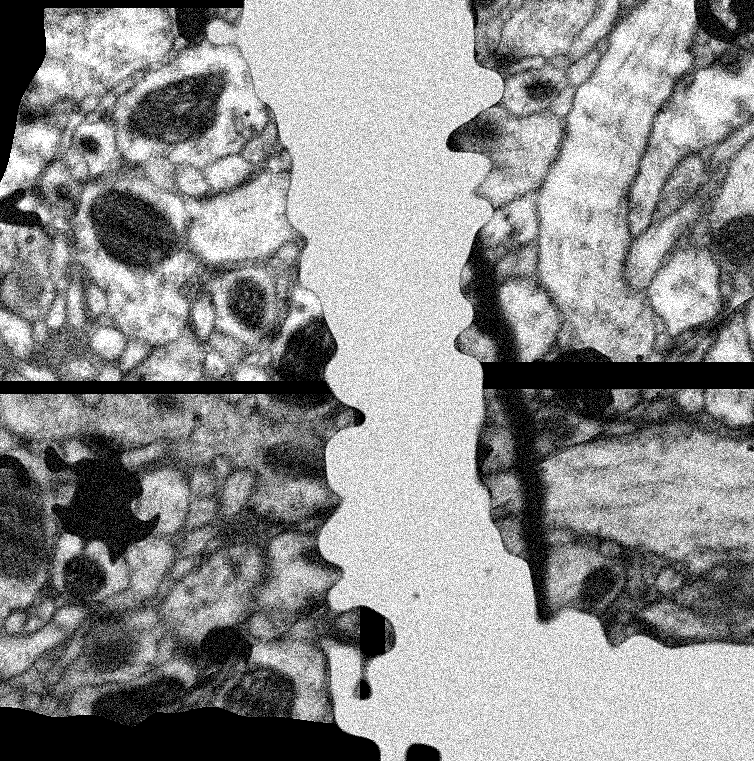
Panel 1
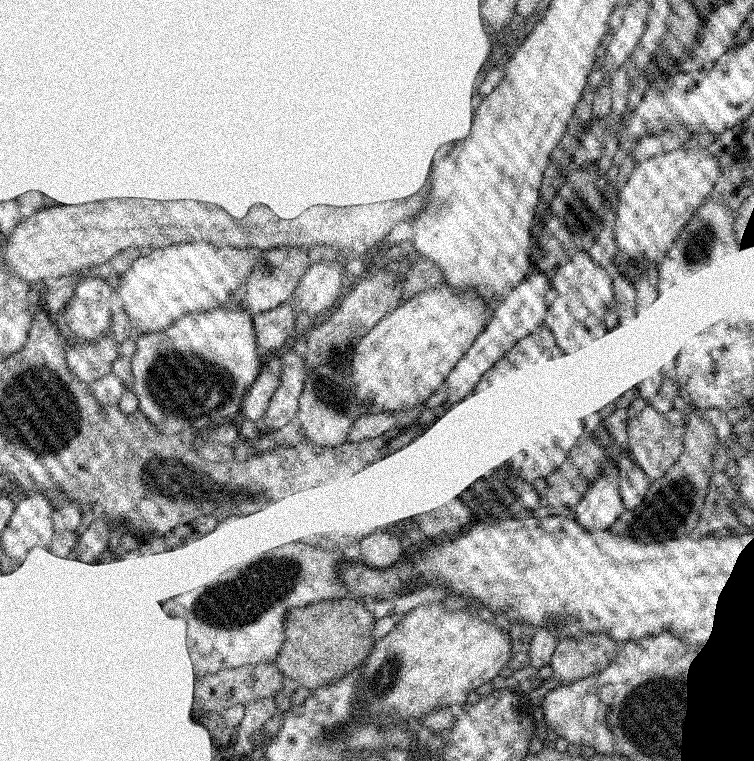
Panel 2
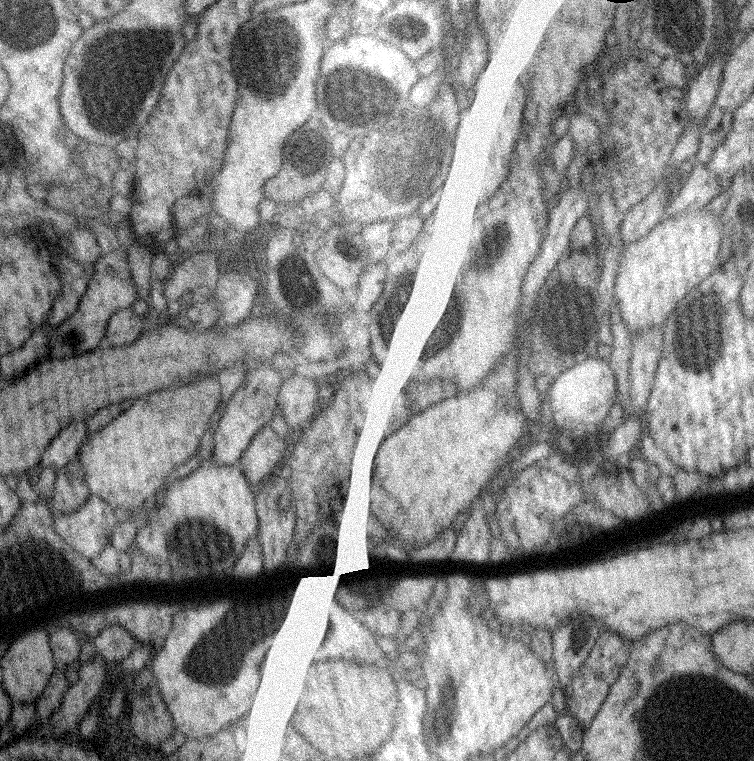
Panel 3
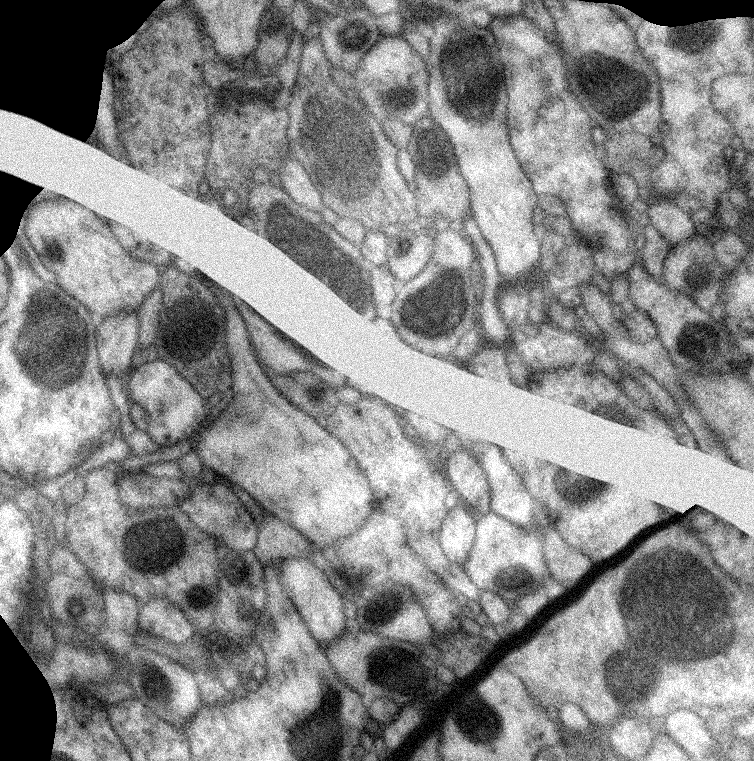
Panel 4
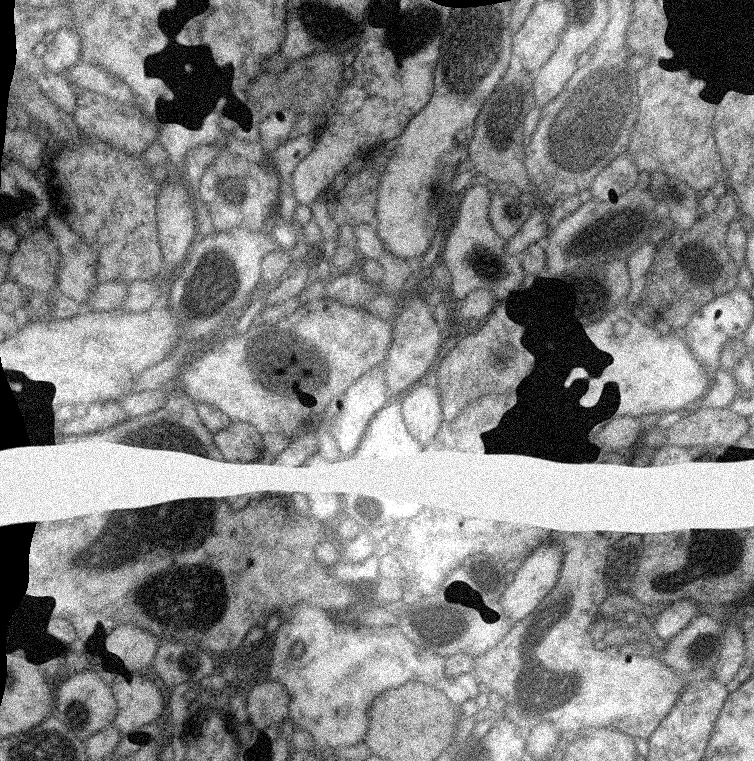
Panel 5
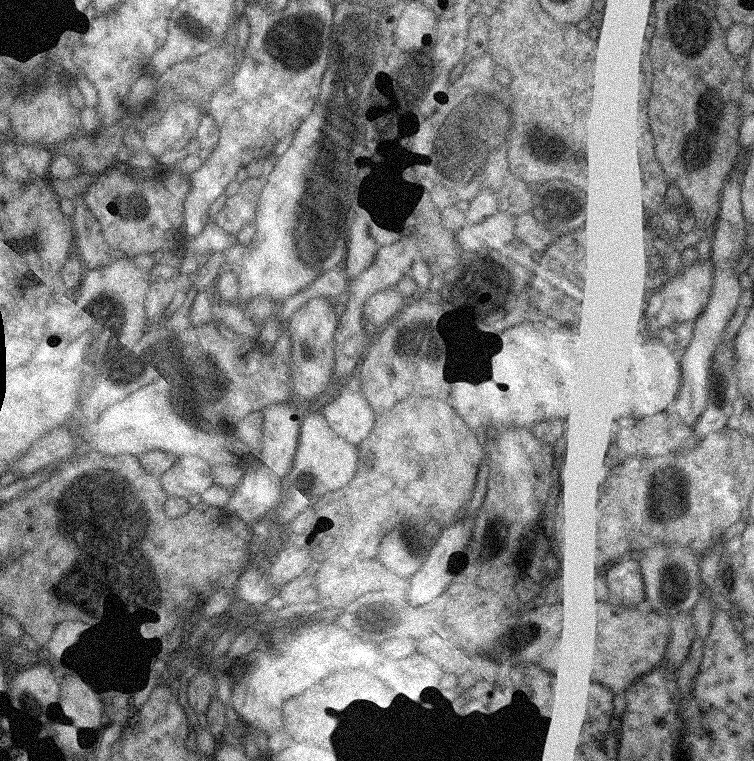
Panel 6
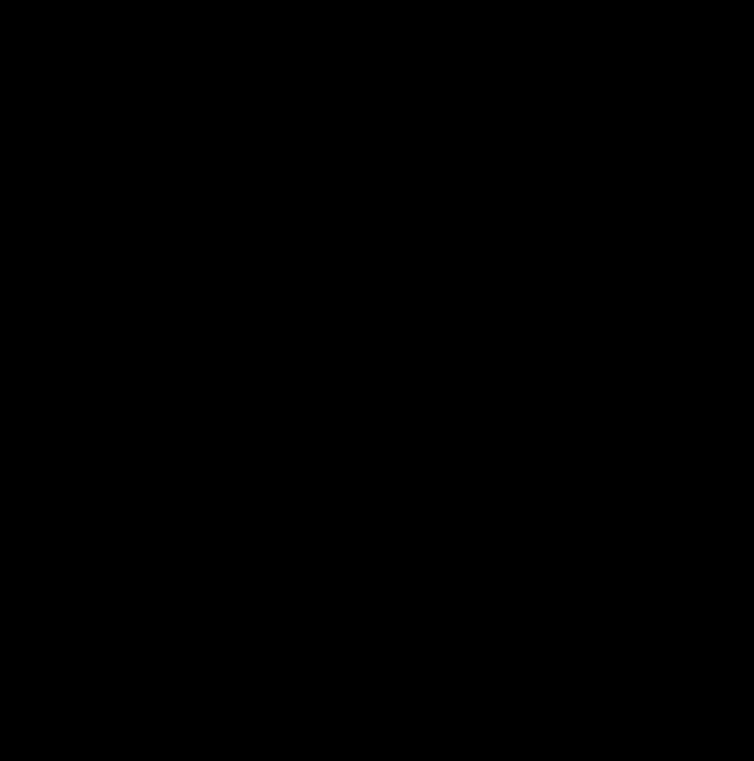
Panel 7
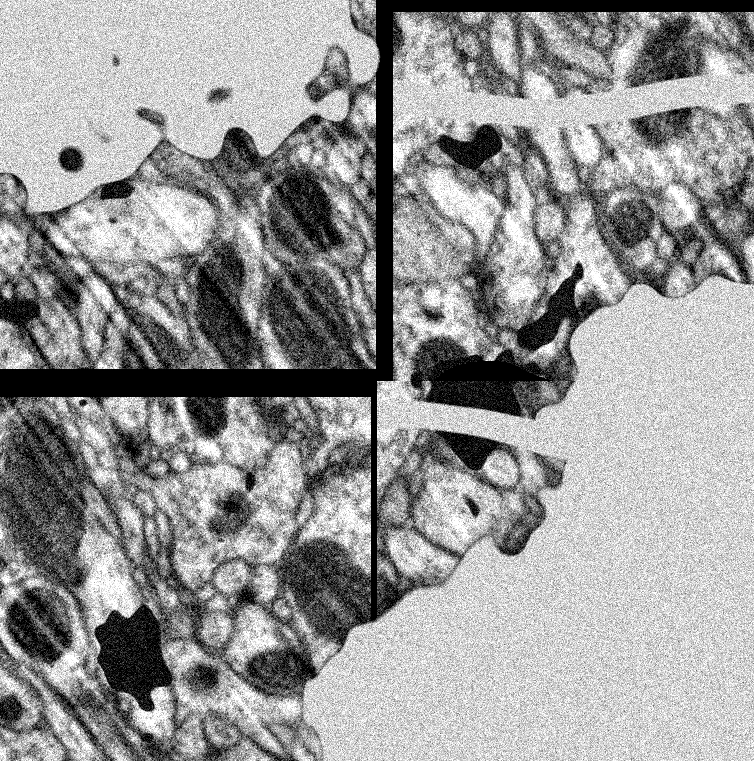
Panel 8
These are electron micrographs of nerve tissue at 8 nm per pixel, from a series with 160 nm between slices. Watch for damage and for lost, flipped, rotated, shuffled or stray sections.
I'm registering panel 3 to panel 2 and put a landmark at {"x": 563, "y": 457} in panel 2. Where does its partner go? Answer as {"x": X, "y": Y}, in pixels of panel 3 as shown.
{"x": 556, "y": 532}

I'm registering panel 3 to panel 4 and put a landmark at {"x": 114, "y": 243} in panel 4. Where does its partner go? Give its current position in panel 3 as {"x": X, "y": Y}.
{"x": 648, "y": 228}

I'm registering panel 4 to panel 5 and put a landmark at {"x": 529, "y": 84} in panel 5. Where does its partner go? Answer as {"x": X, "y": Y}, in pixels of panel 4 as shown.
{"x": 412, "y": 123}

